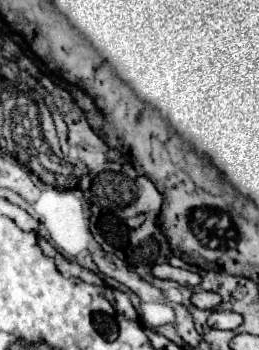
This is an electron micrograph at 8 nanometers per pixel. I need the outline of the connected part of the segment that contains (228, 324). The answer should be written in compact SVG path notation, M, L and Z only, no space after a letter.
M214 310L208 318L208 326L212 328L218 328L218 330L234 330L242 324L242 316L236 314L236 312L220 312L220 310Z

